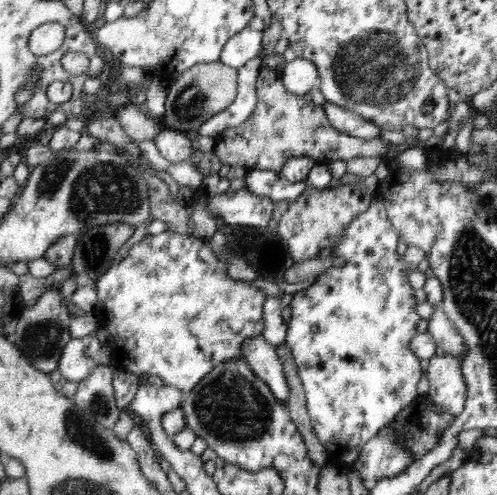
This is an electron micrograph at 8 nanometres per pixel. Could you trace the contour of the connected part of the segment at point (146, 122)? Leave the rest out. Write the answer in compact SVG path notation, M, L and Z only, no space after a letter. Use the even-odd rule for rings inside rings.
M130 102L116 111L115 118L120 122L120 126L124 128L124 132L135 141L152 141L160 130L158 123L143 108L136 104L130 105Z

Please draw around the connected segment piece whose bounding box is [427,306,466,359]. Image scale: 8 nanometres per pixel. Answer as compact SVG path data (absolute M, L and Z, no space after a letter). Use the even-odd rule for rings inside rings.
M438 306L429 318L427 330L428 334L434 338L436 346L442 348L445 354L450 354L459 359L463 354L466 354L464 339L460 337L460 333L446 316L442 306Z

